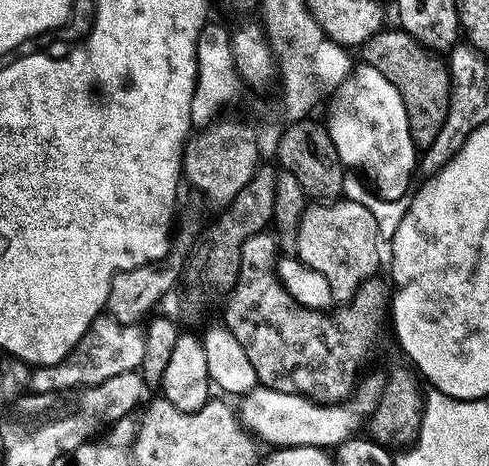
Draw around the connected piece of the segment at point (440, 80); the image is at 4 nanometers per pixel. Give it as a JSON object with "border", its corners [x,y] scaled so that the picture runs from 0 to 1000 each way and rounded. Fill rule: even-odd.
{"border":[[[818,58],[781,60],[777,71],[759,75],[746,94],[736,99],[736,129],[748,139],[767,144],[808,195],[816,195],[816,212],[824,212],[824,230],[832,230],[832,264],[840,281],[840,298],[855,322],[890,307],[898,290],[898,273],[914,255],[918,236],[918,144],[902,131],[892,112],[867,105],[853,86]]]}

